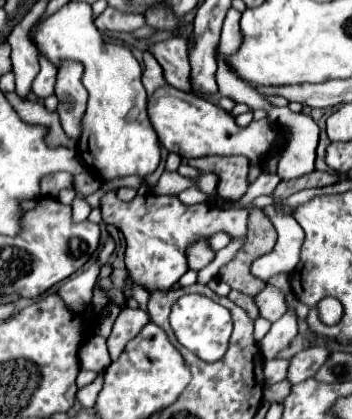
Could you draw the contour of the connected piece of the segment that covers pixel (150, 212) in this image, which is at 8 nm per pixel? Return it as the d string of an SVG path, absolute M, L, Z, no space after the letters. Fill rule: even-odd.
M115 191L101 199L101 213L107 225L117 227L127 243L125 265L129 277L135 285L141 285L147 293L155 293L159 289L171 289L187 271L187 249L209 235L218 232L228 233L231 240L241 239L247 235L247 219L249 211L227 211L221 207L213 207L207 203L199 205L183 205L175 195L153 195L145 197L137 195L133 201L123 203L117 199Z

